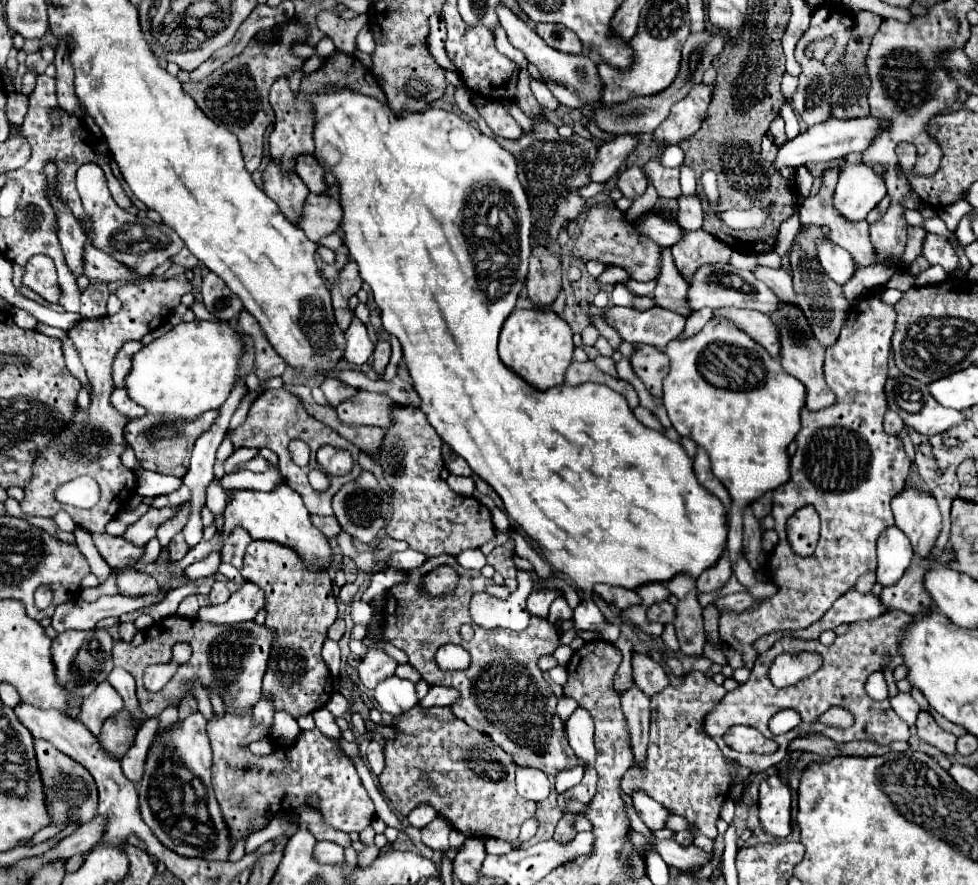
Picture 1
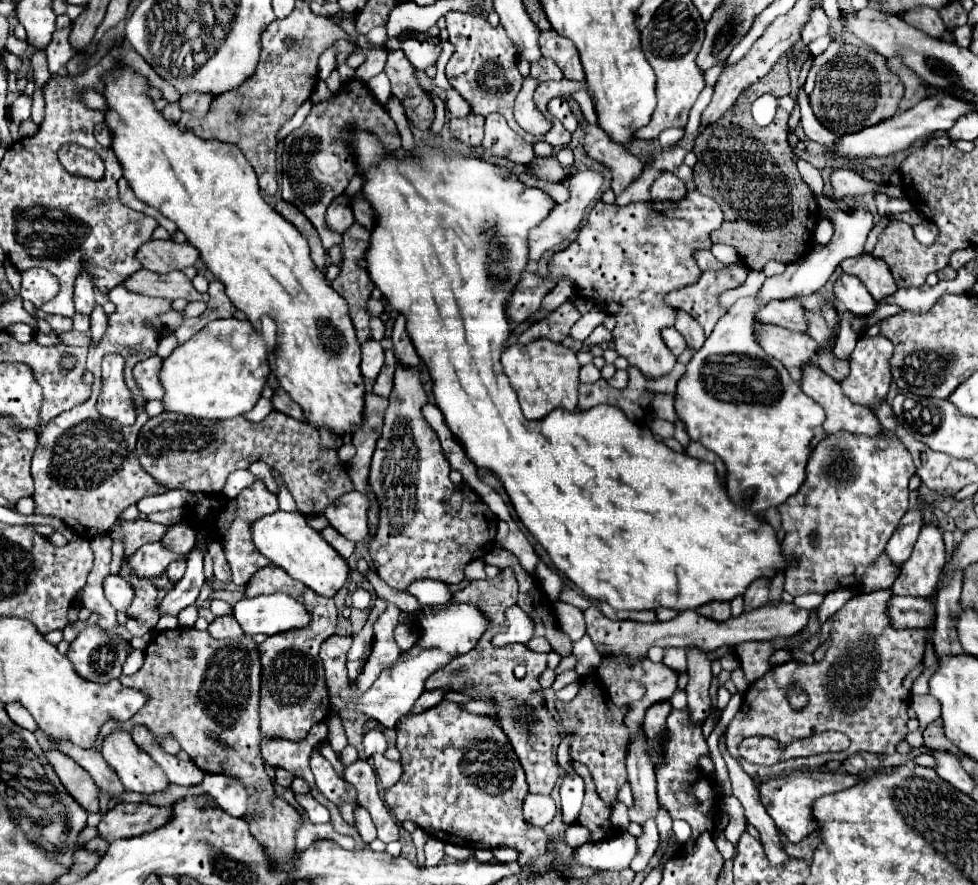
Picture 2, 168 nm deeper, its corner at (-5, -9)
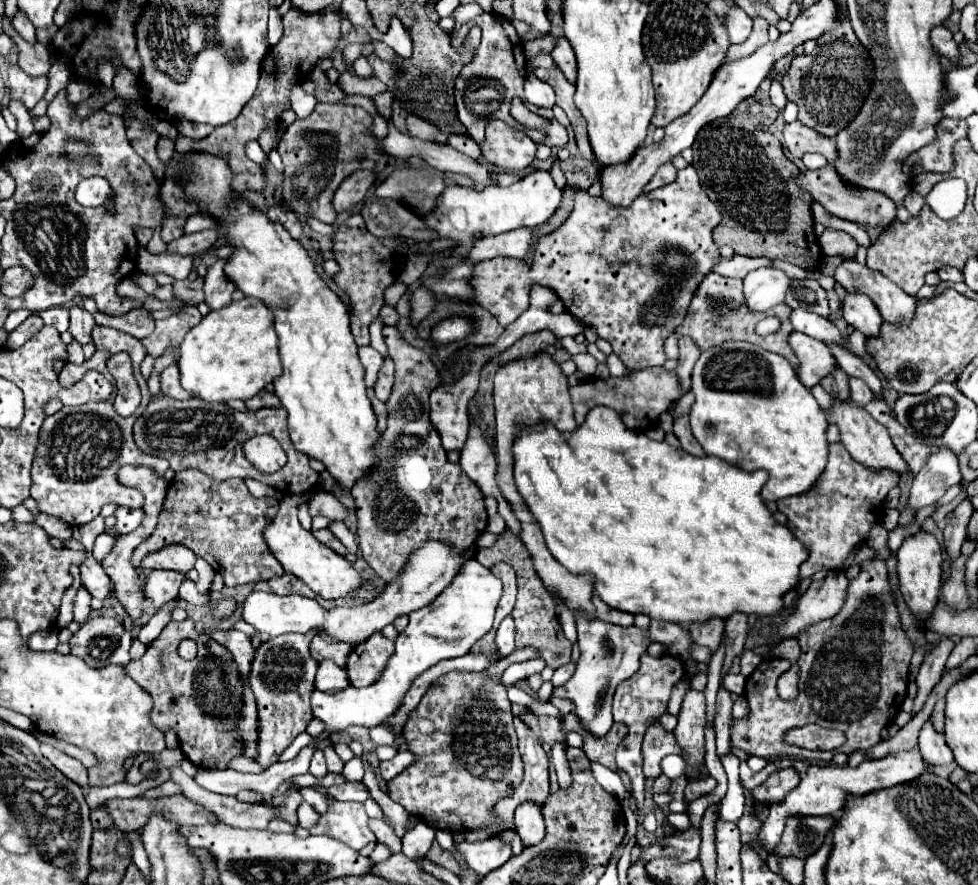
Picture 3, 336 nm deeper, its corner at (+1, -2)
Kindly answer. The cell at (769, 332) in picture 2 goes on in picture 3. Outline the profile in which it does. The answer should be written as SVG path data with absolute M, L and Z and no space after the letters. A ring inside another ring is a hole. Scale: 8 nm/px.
M794 331L790 335L790 345L792 345L796 357L800 359L798 379L808 389L818 385L824 377L828 377L836 369L836 359L824 343L816 341L816 339L810 339L804 333Z

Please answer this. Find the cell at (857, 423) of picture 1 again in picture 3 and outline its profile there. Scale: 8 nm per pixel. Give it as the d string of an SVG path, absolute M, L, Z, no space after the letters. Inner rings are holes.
M842 443L830 445L828 465L816 487L808 495L786 497L778 501L778 509L788 517L788 529L808 547L810 557L800 567L800 577L812 577L822 569L840 567L848 553L868 539L872 523L884 513L884 499L900 477L892 471L868 471L856 463Z

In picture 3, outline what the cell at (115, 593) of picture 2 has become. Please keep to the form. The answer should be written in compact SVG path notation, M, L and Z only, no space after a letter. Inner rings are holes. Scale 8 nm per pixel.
M88 553L84 563L80 565L80 575L82 575L82 587L94 597L94 599L104 599L112 591L110 579L104 573L102 565Z

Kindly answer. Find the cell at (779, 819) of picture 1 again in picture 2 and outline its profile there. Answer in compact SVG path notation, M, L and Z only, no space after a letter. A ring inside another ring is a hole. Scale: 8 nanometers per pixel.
M794 770L786 776L774 776L762 782L760 796L764 800L764 808L780 828L780 832L790 842L800 842L804 836L808 836L814 830L812 820L812 802L824 794L832 794L844 788L850 788L858 782L858 776L834 776L828 772L808 772L808 770Z

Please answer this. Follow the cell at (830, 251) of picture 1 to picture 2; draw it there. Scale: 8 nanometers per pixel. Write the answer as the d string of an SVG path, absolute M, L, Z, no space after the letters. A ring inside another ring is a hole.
M842 274L834 284L836 300L842 308L854 312L856 316L866 316L874 312L874 298L858 278L850 278L850 274Z

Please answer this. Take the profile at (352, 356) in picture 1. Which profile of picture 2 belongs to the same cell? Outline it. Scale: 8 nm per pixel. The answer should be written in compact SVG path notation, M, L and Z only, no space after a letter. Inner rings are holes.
M374 338L362 342L362 362L360 362L360 372L364 378L376 378L382 364L384 364L384 350L380 346L380 342L376 342Z

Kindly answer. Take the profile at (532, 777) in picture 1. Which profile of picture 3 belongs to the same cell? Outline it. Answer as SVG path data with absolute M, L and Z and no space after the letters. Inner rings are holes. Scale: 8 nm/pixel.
M524 803L516 809L514 821L516 821L516 833L522 839L524 847L532 847L544 839L546 829L542 819L542 807L534 803Z

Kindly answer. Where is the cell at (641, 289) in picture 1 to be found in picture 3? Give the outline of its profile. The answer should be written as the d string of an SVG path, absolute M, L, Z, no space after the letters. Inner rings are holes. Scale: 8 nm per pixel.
M708 273L704 277L704 281L700 283L700 287L696 289L692 305L688 309L688 315L686 315L684 323L676 329L676 335L678 337L686 335L686 337L694 339L694 343L698 345L700 351L706 351L708 347L718 347L720 343L726 343L726 341L746 341L746 343L758 345L766 351L786 357L792 363L792 367L796 367L796 355L792 355L792 347L788 347L788 335L794 331L792 323L790 323L790 313L792 313L792 309L786 303L780 303L764 313L750 311L748 305L744 303L742 279L730 279L730 277L722 277L718 273ZM768 315L778 315L782 321L782 327L778 333L760 337L760 335L756 335L754 327L762 317L768 317Z

